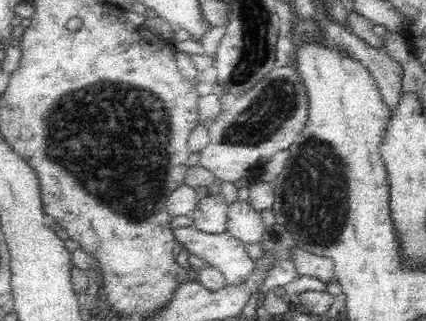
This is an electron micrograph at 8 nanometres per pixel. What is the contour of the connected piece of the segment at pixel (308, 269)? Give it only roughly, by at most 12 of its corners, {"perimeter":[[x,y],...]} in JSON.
{"perimeter":[[298,247],[288,249],[297,276],[334,279],[332,260]]}

